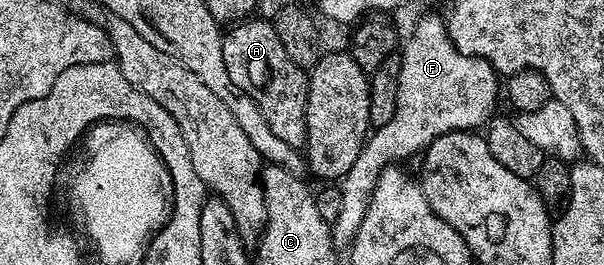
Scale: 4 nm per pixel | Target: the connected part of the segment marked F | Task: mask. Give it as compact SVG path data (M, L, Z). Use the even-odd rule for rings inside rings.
M423 16L415 24L411 37L406 37L401 48L399 62L399 89L397 90L397 114L393 122L385 122L385 126L374 129L368 135L361 154L357 154L357 162L349 166L349 170L341 178L338 185L341 194L341 214L331 225L331 239L335 241L336 249L350 249L355 241L357 230L365 218L365 210L371 201L373 190L386 168L398 165L399 160L406 156L422 153L437 138L450 132L469 132L479 130L486 125L492 116L496 115L495 103L501 100L501 76L487 60L476 56L466 56L453 46L451 37L447 34L444 17Z

